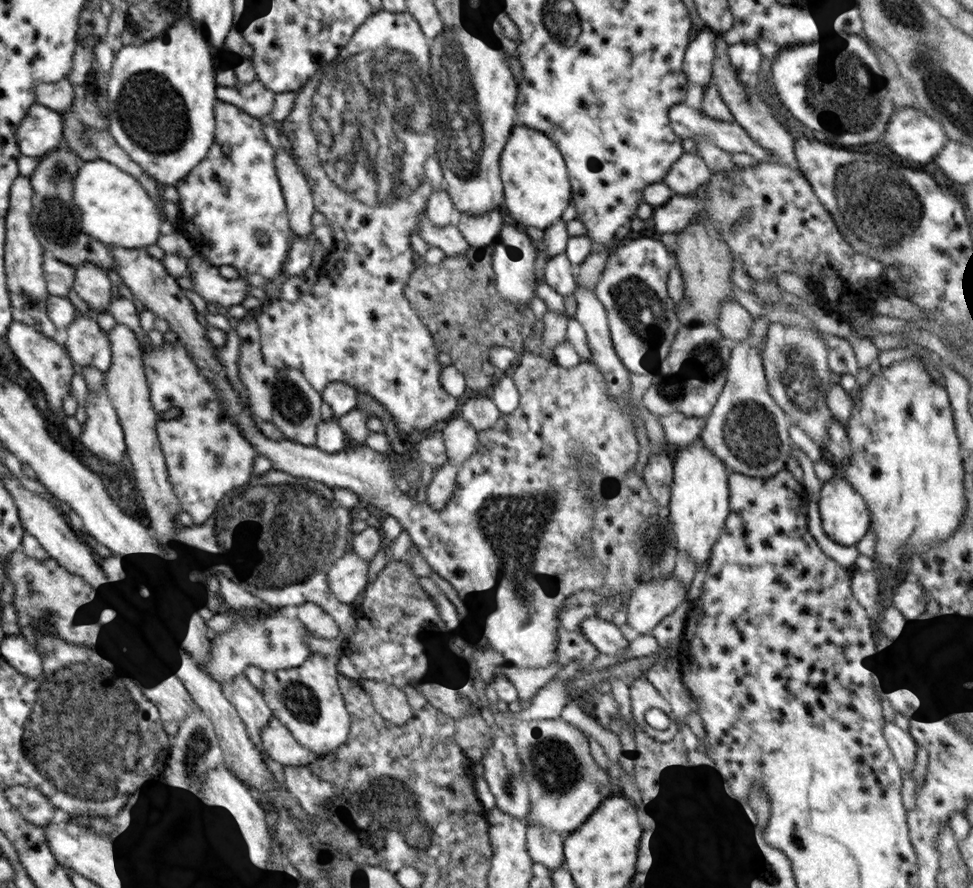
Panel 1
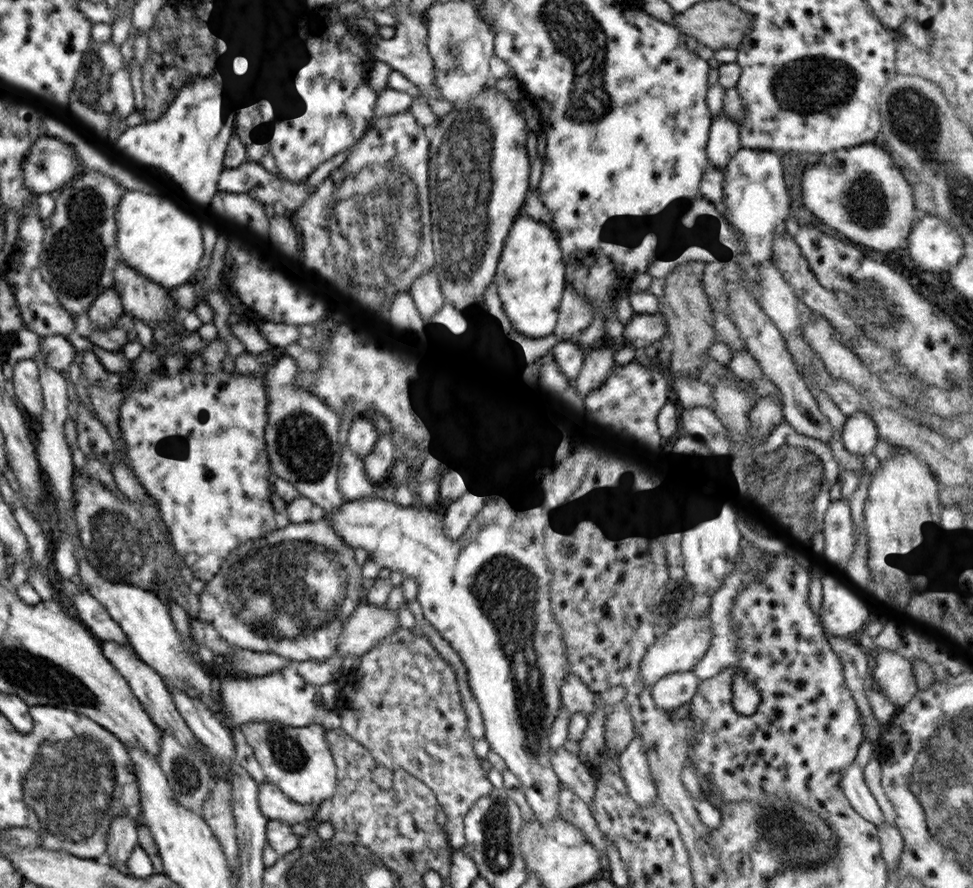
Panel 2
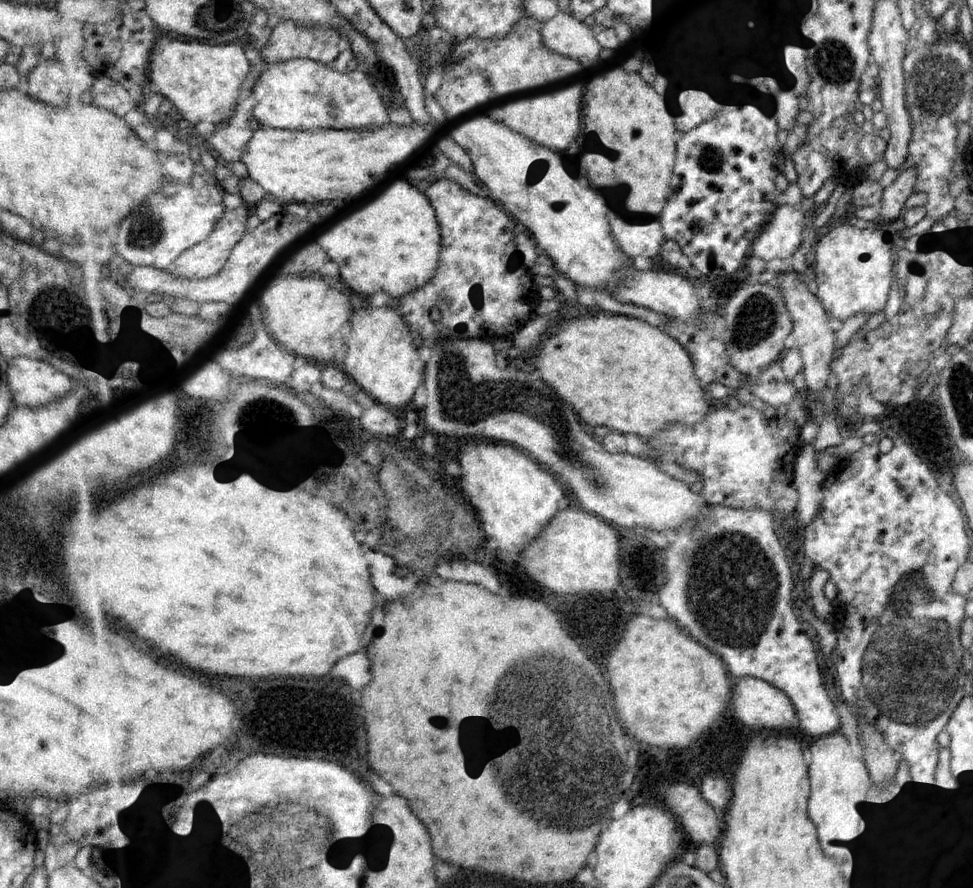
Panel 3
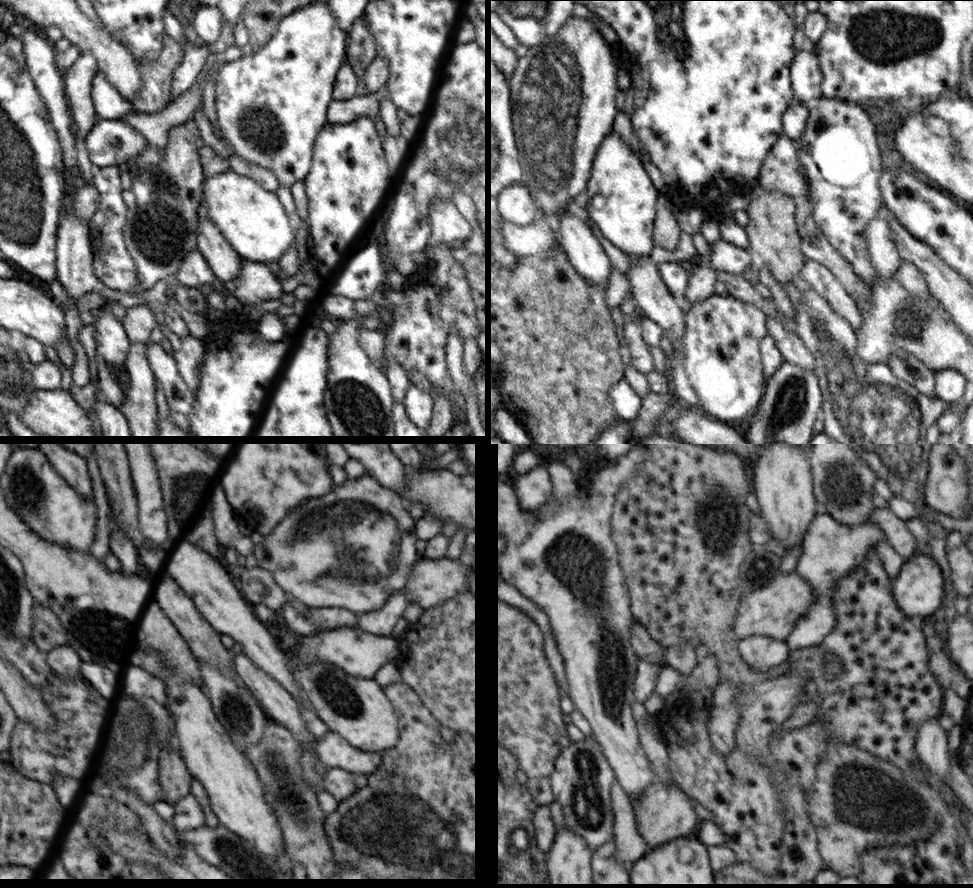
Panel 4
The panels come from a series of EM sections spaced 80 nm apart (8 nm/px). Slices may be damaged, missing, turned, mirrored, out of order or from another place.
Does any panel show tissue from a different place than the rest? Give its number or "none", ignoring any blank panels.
3

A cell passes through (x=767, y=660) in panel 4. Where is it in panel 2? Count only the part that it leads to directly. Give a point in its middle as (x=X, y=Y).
(x=676, y=690)

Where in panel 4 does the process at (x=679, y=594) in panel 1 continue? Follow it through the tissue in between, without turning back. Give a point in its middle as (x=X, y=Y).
(x=771, y=611)

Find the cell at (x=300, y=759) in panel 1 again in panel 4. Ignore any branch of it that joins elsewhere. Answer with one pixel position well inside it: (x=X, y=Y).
(x=334, y=752)

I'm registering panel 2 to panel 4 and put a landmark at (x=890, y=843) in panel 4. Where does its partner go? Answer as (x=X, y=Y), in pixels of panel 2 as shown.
(x=803, y=877)

